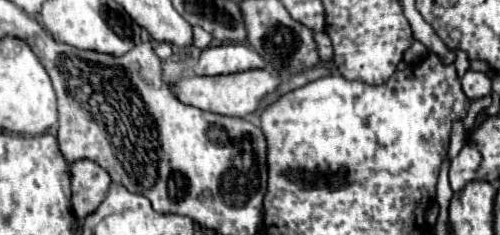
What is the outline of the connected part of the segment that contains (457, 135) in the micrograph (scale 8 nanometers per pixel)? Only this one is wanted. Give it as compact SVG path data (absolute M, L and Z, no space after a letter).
M454 122L454 128L452 128L452 140L450 140L450 150L448 150L446 162L450 162L450 160L460 152L462 146L464 146L464 130L462 130L462 122Z

